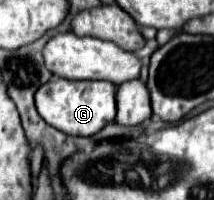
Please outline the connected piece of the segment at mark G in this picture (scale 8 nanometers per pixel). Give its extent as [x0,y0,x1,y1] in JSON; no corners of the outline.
[36,78,116,136]

